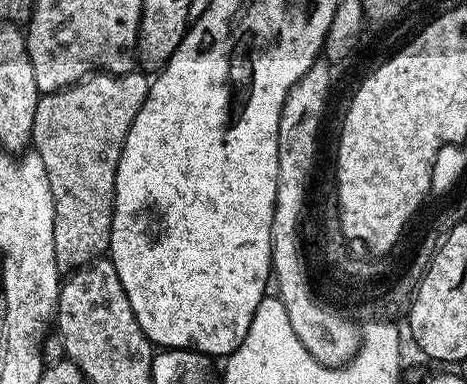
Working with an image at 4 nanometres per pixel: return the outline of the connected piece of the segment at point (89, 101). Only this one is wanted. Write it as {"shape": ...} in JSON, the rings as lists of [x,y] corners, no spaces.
{"shape":[[[140,69],[127,71],[124,75],[93,73],[61,91],[41,95],[38,109],[34,109],[31,146],[38,157],[42,157],[54,199],[54,257],[61,272],[71,273],[77,267],[84,267],[108,250],[118,161],[126,133],[130,133],[130,125],[134,125],[134,117],[138,117],[138,109],[142,109],[142,101],[146,101],[150,82],[149,76],[143,74],[147,75]]]}

